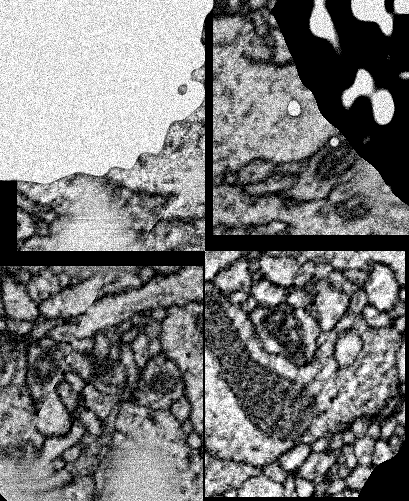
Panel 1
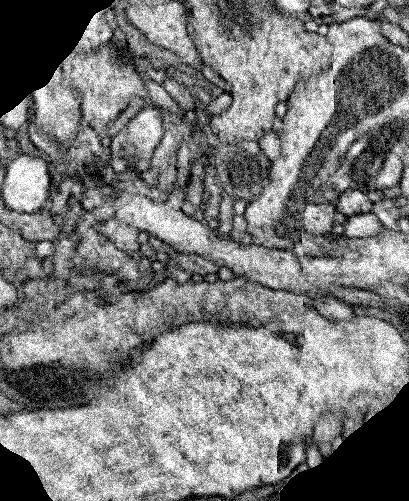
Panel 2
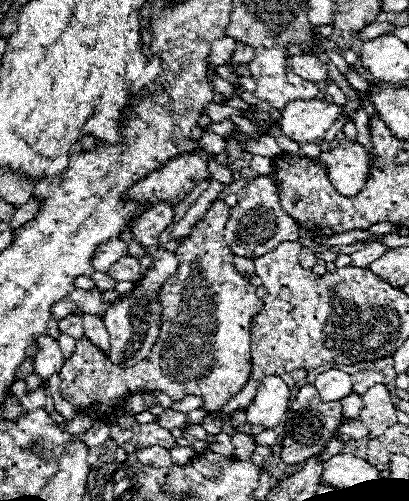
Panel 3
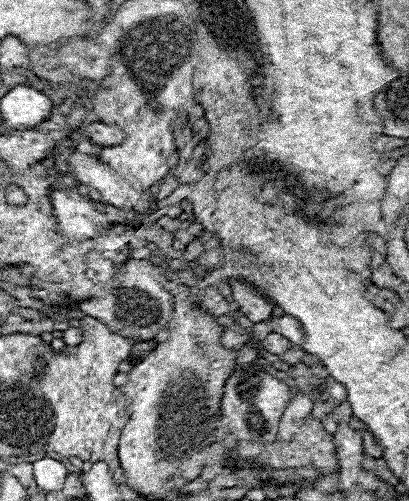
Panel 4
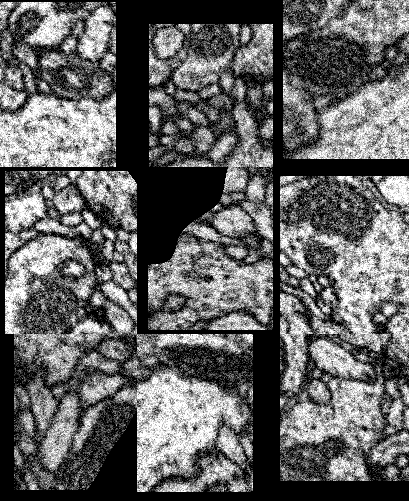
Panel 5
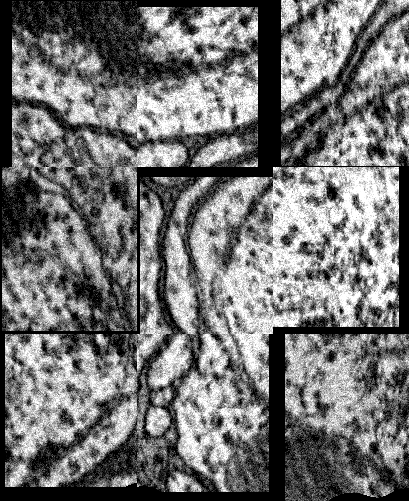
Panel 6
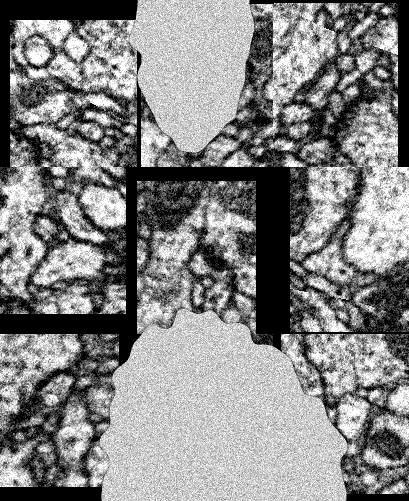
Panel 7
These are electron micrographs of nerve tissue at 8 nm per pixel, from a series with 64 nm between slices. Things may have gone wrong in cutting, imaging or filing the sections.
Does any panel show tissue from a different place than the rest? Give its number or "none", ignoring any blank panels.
6

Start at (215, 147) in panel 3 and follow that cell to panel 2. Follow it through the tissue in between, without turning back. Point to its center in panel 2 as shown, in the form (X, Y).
(191, 262)

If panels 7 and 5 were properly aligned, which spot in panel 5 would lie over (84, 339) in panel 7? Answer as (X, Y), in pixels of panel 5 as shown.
(105, 93)

